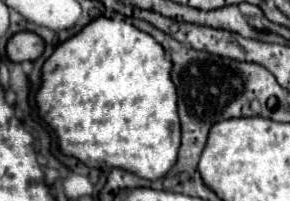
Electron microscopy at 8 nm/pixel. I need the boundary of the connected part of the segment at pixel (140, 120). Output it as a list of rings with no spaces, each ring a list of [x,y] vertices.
[[[99,16],[93,22],[89,22],[79,34],[75,34],[73,38],[69,38],[63,44],[59,44],[57,50],[45,60],[43,72],[41,72],[43,84],[37,92],[39,114],[57,132],[59,148],[63,154],[75,156],[77,160],[81,160],[89,168],[103,168],[103,166],[121,168],[121,170],[133,172],[133,174],[147,178],[147,180],[159,180],[175,166],[177,156],[179,156],[179,148],[181,148],[181,122],[179,122],[179,114],[177,114],[177,88],[171,80],[171,68],[173,68],[173,62],[165,56],[163,46],[159,42],[155,42],[147,32],[141,32],[139,28],[135,28],[133,24],[129,24],[125,20],[109,20],[105,16]]]

